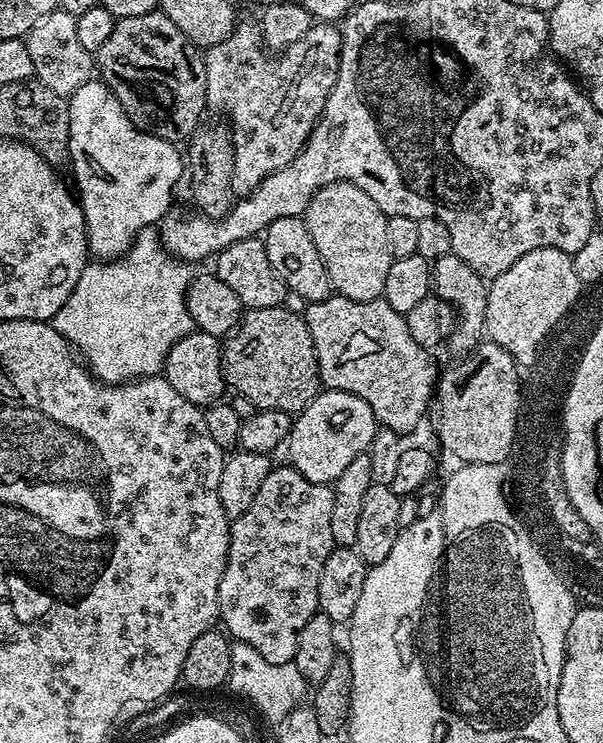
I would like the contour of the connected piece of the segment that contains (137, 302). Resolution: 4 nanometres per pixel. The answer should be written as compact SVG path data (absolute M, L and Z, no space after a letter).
M155 231L136 233L136 241L123 256L107 262L89 262L84 265L78 286L66 298L62 310L54 318L58 334L62 334L78 353L89 372L106 384L122 384L141 376L163 373L166 354L178 338L194 331L190 310L186 310L186 294L194 275L191 263L177 260L161 244Z

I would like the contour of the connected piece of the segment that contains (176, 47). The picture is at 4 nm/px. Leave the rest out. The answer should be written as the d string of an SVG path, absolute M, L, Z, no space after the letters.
M159 10L150 14L138 14L138 18L122 18L117 20L110 38L94 53L94 64L98 69L99 79L122 102L126 114L133 124L151 136L163 140L184 142L191 137L197 128L201 127L200 115L206 112L206 70L201 49L191 44Z

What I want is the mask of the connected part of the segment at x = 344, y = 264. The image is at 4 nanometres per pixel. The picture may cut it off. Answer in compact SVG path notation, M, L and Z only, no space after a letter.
M345 180L322 186L322 190L310 198L302 219L306 222L306 230L310 230L310 238L314 238L314 246L318 246L318 254L326 266L326 274L333 289L339 295L358 302L370 302L383 297L386 273L390 271L393 261L390 246L386 243L388 217L382 210L378 210L378 206L374 206L374 198L370 198L366 190L358 190L358 186Z

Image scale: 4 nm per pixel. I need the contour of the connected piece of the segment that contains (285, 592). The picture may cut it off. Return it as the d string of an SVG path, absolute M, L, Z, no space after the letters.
M276 466L266 474L262 486L258 486L258 494L254 494L254 502L250 502L250 510L246 510L246 514L231 521L228 533L228 561L224 567L222 582L218 586L218 616L222 624L224 620L223 627L233 641L241 640L254 646L254 650L258 650L258 654L262 654L262 658L266 658L266 662L293 663L298 650L298 634L302 634L302 626L306 626L306 622L310 622L312 615L319 609L318 578L322 578L322 566L326 566L326 558L330 558L334 547L330 534L330 510L334 510L334 498L329 485L310 482L300 471L291 466L285 466L285 468Z

